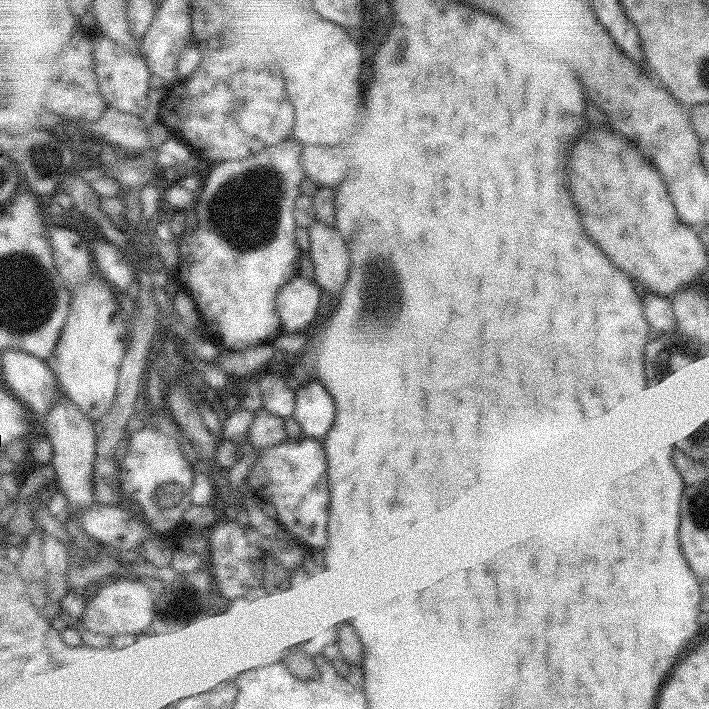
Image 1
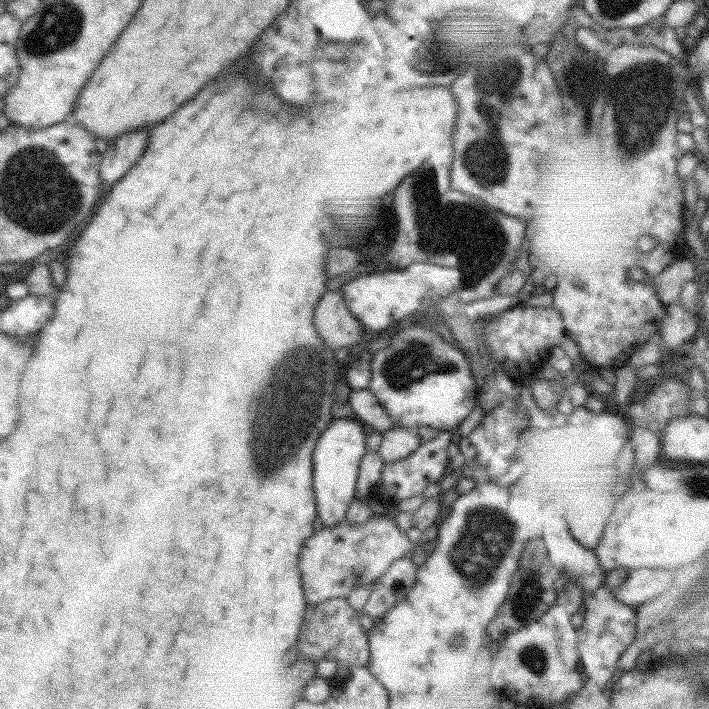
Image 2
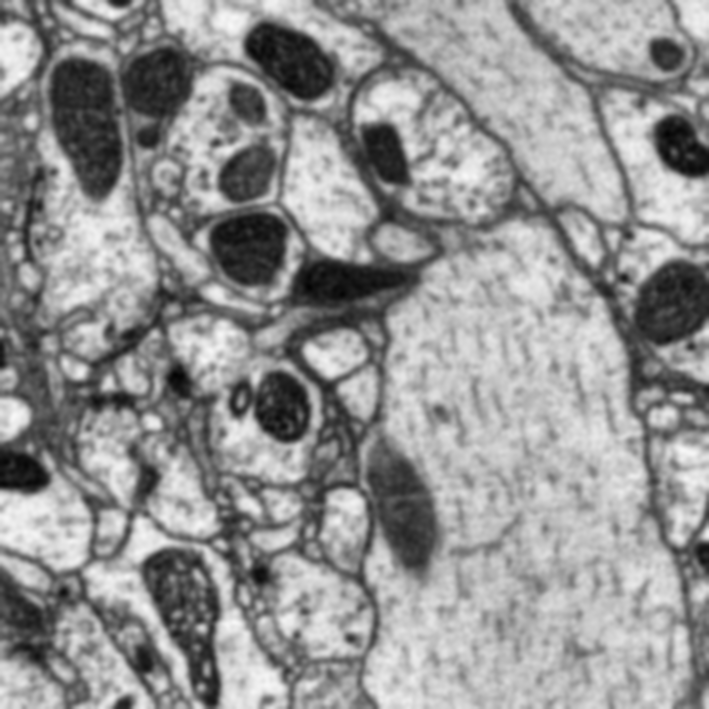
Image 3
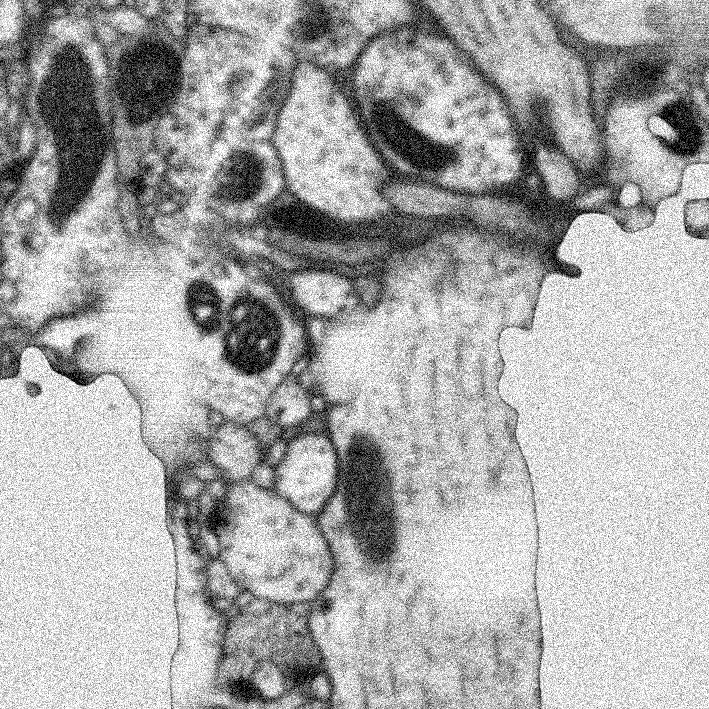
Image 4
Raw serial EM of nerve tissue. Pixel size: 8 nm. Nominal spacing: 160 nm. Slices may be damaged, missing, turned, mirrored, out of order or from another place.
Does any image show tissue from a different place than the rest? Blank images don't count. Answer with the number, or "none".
none

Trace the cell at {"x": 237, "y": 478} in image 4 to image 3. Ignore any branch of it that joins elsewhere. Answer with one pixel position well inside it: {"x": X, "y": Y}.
{"x": 285, "y": 504}

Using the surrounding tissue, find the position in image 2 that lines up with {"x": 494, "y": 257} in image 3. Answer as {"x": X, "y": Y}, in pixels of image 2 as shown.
{"x": 221, "y": 165}

